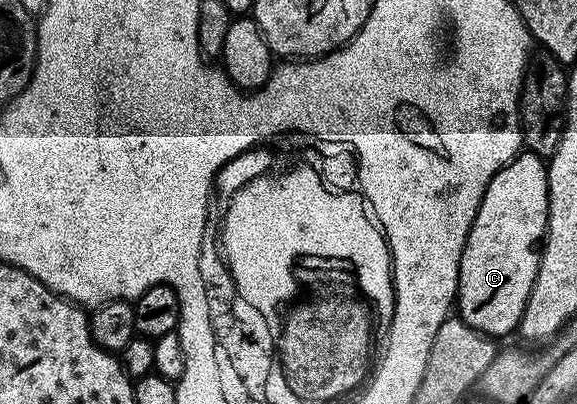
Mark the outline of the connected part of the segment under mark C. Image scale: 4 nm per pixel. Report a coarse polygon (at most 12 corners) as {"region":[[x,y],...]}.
{"region":[[523,151],[483,193],[455,311],[521,326],[549,229],[546,160]]}

